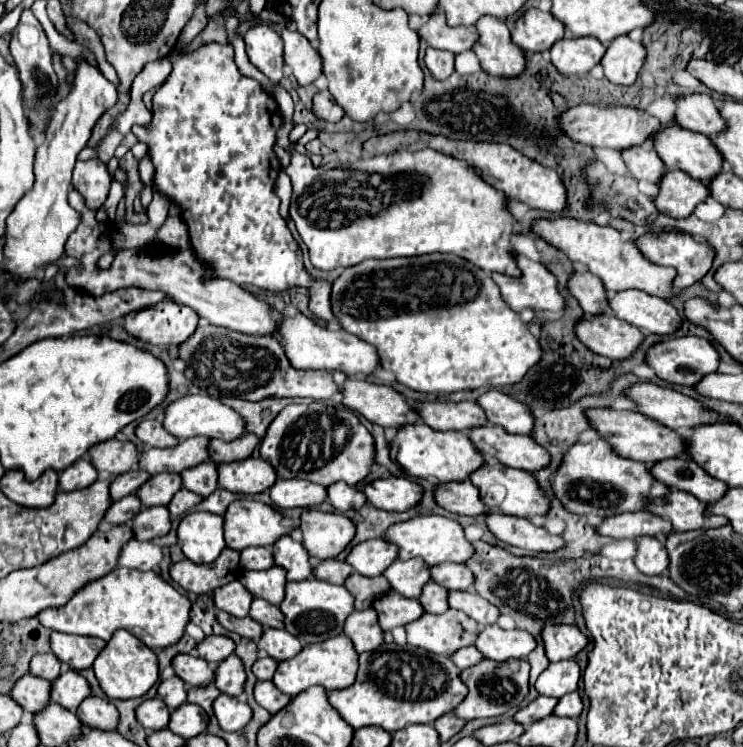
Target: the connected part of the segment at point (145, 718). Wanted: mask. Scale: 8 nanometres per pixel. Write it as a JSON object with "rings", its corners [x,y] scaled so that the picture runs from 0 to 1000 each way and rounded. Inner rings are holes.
{"rings":[[[207,933],[207,936],[197,936],[183,946],[183,963],[197,979],[213,979],[226,971],[229,954],[221,938],[215,933]]]}

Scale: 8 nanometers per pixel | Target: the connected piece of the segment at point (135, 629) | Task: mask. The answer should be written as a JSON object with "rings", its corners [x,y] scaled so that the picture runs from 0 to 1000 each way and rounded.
{"rings":[[[156,759],[143,772],[118,780],[86,813],[62,815],[51,821],[51,829],[59,839],[81,847],[118,850],[145,858],[156,842],[170,842],[202,869],[221,869],[226,863],[234,863],[245,853],[253,826],[253,799],[240,794],[207,764],[186,764],[170,759]]]}

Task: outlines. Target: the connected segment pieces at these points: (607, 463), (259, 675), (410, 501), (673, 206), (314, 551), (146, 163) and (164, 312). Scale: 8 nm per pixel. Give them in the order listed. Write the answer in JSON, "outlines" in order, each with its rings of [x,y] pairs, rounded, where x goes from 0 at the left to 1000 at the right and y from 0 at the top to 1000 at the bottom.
{"outlines":[[[[810,588],[773,593],[756,609],[751,628],[740,641],[740,652],[762,684],[775,689],[802,689],[810,695],[818,692],[818,687],[829,689],[843,684],[864,684],[872,671],[899,660],[899,652],[883,644],[867,620],[832,612]]],[[[350,880],[350,882],[345,882],[345,888],[339,890],[339,901],[345,904],[345,909],[350,909],[350,912],[358,912],[358,909],[366,909],[366,904],[369,904],[369,898],[371,898],[371,882],[366,882],[366,880]]],[[[528,636],[493,647],[487,657],[498,676],[517,684],[546,684],[557,679],[568,665],[568,655],[557,644],[549,639]]],[[[896,229],[886,245],[880,274],[888,285],[918,293],[926,290],[934,277],[953,266],[953,250],[934,242],[921,229]]],[[[412,681],[404,689],[406,730],[417,746],[447,748],[476,719],[476,700],[458,687],[436,687],[428,681]]],[[[198,203],[194,212],[187,217],[187,233],[195,248],[206,248],[207,224],[202,216],[202,207]]],[[[221,400],[194,416],[167,422],[164,438],[172,448],[202,462],[242,462],[258,448],[266,435],[266,422],[248,408]]]]}

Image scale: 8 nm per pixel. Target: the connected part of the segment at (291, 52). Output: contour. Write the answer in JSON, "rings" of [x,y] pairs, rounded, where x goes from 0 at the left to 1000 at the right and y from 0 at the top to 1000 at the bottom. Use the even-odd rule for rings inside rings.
{"rings":[[[380,39],[382,82],[393,90],[396,103],[404,114],[423,111],[433,98],[433,79],[428,68],[396,39]]]}

